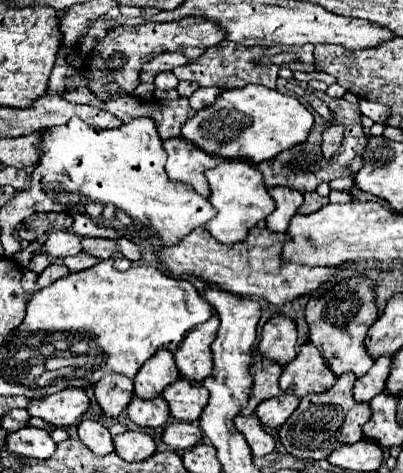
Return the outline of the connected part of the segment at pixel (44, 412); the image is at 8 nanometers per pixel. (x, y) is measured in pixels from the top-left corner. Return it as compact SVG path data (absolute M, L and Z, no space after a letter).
M68 387L64 391L58 391L42 399L30 399L28 413L56 427L70 427L88 411L88 407L90 407L90 399L86 391Z

